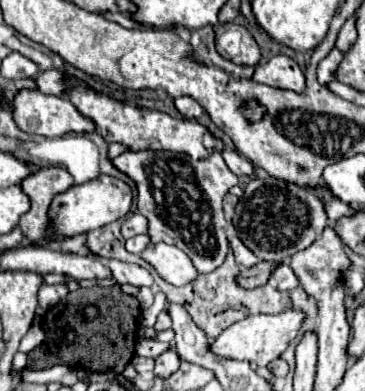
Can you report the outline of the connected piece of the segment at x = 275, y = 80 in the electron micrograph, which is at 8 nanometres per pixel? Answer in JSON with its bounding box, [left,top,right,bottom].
[252,55,306,93]

